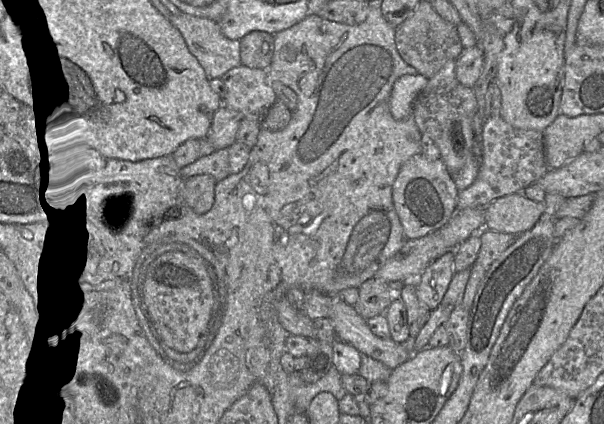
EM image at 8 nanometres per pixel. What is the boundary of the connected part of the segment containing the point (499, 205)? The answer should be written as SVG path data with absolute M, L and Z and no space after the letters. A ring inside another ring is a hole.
M522 193L505 195L484 208L484 228L517 236L531 229L544 210L544 201L532 201Z

